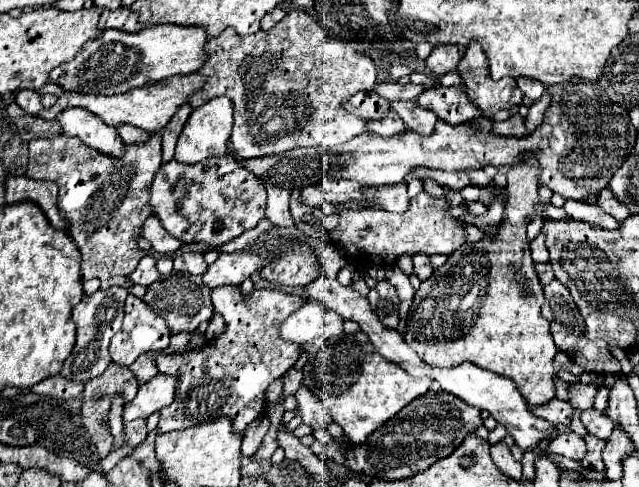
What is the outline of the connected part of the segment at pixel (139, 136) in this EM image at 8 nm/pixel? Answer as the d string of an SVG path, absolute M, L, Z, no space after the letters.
M120 126L116 128L118 134L124 138L126 144L134 144L134 142L144 142L146 138L150 138L150 134L146 134L144 130L136 130L132 126Z

